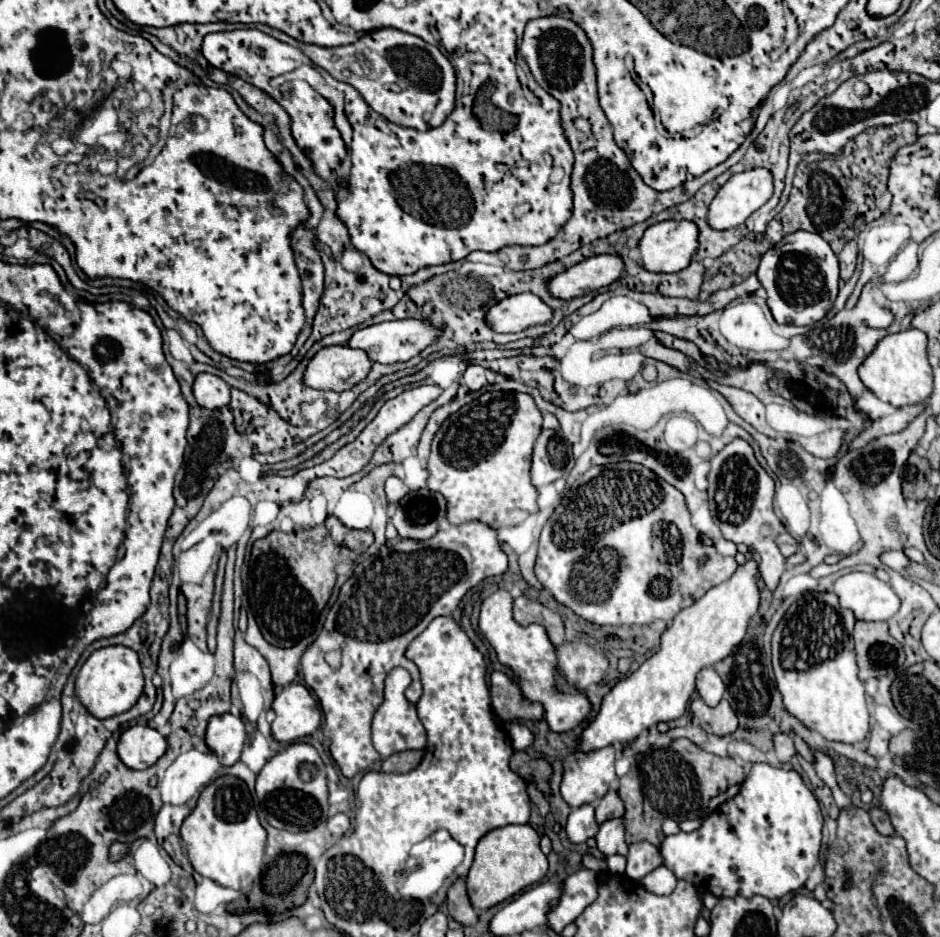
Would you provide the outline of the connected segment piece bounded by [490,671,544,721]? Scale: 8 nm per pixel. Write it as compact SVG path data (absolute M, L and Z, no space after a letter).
M494 671L490 675L492 687L490 687L490 695L492 695L492 709L494 713L498 713L500 717L504 717L506 721L514 721L514 719L526 719L526 721L540 721L544 715L542 705L538 703L528 703L520 689L508 679L506 673Z

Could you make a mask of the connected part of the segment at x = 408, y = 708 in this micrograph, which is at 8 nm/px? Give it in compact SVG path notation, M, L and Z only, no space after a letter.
M396 667L388 673L386 683L384 683L384 701L376 709L374 721L372 721L372 741L374 741L376 751L382 757L388 757L388 755L398 753L398 751L424 749L426 747L426 731L424 731L424 727L416 715L414 705L408 703L408 699L404 697L406 685L410 685L410 675L406 669Z

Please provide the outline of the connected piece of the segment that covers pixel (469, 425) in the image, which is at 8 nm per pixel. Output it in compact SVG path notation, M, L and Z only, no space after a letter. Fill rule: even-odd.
M492 391L492 393L484 393L480 395L478 399L474 399L472 403L464 405L460 411L456 411L454 415L450 415L442 427L438 429L434 441L432 441L432 453L430 453L430 459L428 459L428 489L430 491L438 491L440 495L444 495L446 499L446 519L452 523L452 525L460 525L460 523L466 523L466 521L482 521L486 525L490 525L492 529L500 529L500 527L514 527L514 525L520 525L528 515L536 513L538 511L538 491L536 487L532 485L530 481L530 463L532 463L532 447L534 447L534 441L536 437L540 435L542 431L542 413L536 409L536 403L530 395L526 393L506 393L506 391ZM460 461L468 461L468 465L460 465Z

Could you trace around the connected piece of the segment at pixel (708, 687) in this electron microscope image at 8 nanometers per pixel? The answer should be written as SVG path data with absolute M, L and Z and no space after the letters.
M706 667L696 677L696 689L698 689L698 693L706 705L716 707L720 703L726 687L724 687L720 675L712 667Z

